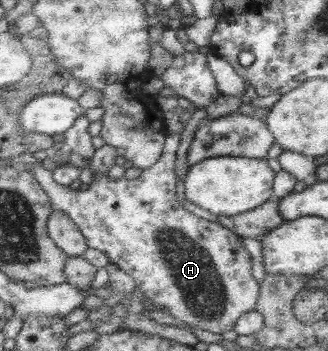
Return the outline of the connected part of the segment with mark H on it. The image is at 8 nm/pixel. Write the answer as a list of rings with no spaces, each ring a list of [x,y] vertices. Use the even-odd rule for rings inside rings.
[[[171,134],[166,138],[164,154],[160,162],[145,169],[140,178],[111,180],[109,176],[99,177],[93,171],[90,188],[78,190],[75,186],[62,186],[54,179],[54,172],[42,166],[26,168],[36,175],[37,181],[52,199],[53,212],[69,213],[79,225],[87,244],[107,255],[111,263],[131,276],[136,286],[159,308],[165,307],[175,318],[190,327],[221,334],[235,330],[237,320],[257,308],[261,286],[253,276],[253,260],[243,244],[243,237],[219,221],[211,222],[185,210],[177,200],[178,151],[182,146],[182,134]]]

